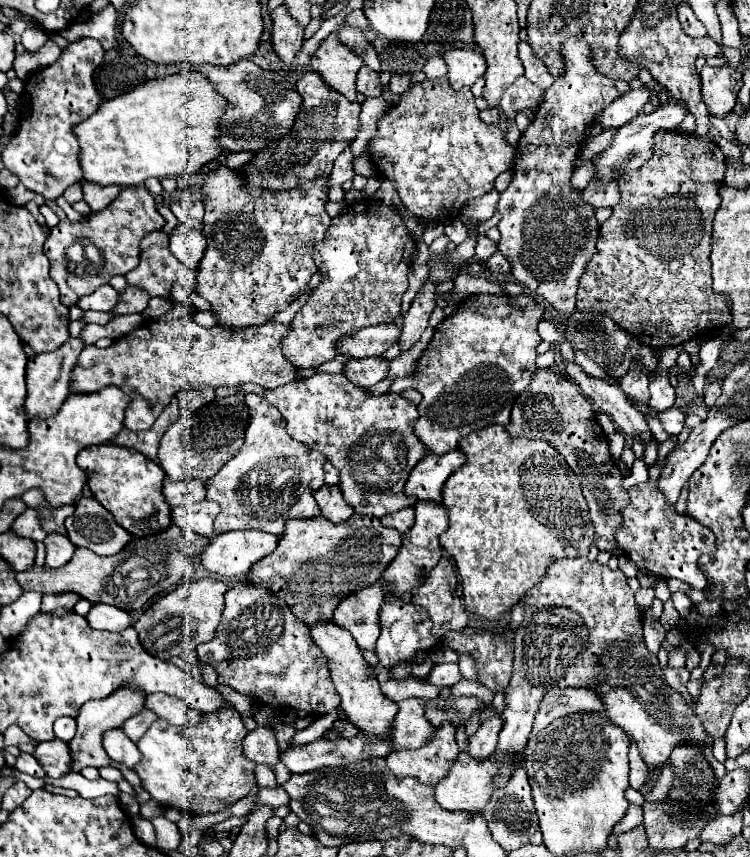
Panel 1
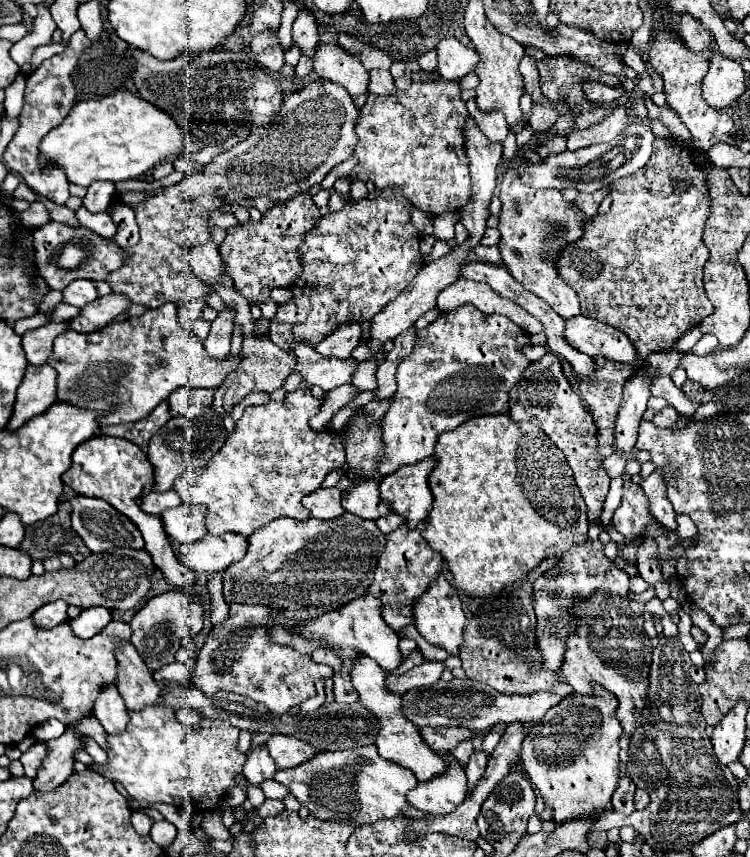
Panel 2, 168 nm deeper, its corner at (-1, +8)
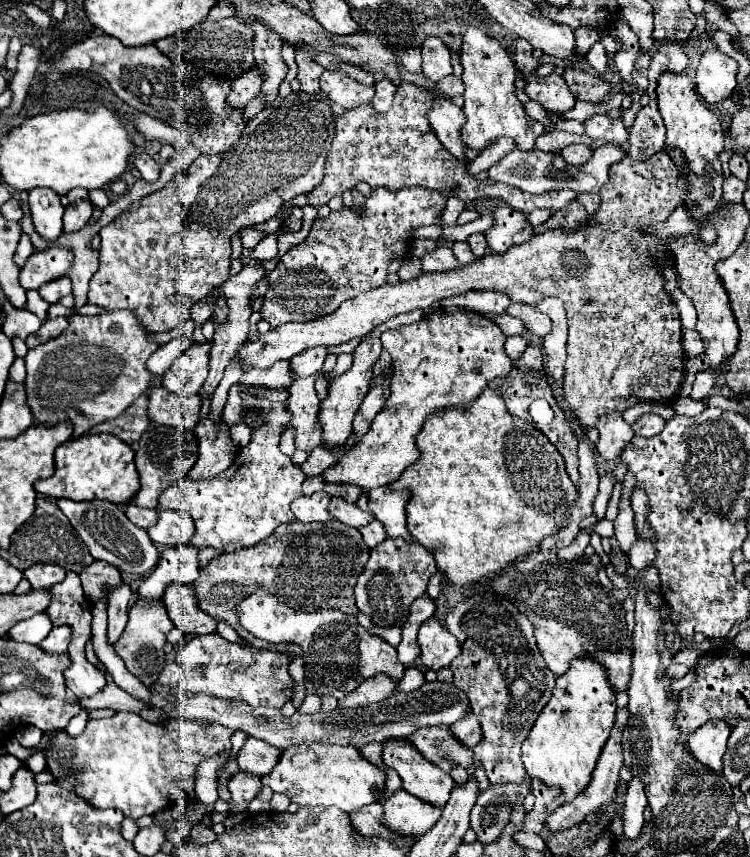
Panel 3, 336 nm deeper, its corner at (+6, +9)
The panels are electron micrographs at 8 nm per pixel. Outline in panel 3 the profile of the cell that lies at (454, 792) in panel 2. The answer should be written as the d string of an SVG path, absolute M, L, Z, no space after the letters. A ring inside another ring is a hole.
M398 789L384 801L384 823L400 835L422 835L442 815L442 807L430 807L424 799Z

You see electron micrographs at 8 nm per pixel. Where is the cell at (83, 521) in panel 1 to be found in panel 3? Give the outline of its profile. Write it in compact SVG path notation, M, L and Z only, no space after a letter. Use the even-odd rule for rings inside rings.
M58 499L56 501L62 513L68 517L72 527L78 531L82 541L86 543L90 555L94 559L106 561L116 565L122 573L136 573L136 575L146 575L150 573L158 559L160 553L154 543L150 543L148 531L134 527L130 519L126 519L124 509L110 503L110 501L72 501L72 499Z

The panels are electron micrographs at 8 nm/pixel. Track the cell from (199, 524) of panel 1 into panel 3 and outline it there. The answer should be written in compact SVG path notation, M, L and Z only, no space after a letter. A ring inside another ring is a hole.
M164 509L158 515L156 525L148 529L148 535L156 545L186 545L188 539L194 535L194 521L190 519L190 515L182 515L182 511Z

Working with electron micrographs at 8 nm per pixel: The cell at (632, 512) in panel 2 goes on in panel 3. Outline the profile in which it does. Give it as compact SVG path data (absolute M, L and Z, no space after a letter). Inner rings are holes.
M607 519L598 521L596 524L592 526L592 529L588 529L588 531L590 531L590 534L593 532L596 532L601 537L606 537L606 538L611 538L615 535L614 534L614 523Z

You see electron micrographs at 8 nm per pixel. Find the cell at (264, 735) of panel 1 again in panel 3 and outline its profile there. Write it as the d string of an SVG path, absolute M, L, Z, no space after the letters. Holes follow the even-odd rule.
M238 771L228 781L228 789L232 793L230 811L246 813L248 811L248 801L258 795L258 791L262 789L262 783L260 783L258 775L246 775L246 771Z

